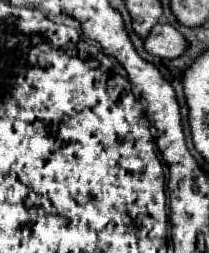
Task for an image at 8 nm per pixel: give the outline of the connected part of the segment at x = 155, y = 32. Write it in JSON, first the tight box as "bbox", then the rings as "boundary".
{"bbox":[144,23,188,59],"boundary":[[[156,23],[144,39],[144,49],[162,59],[176,59],[178,55],[182,55],[186,51],[186,47],[188,47],[188,43],[180,35],[180,31],[176,31],[168,23]]]}

